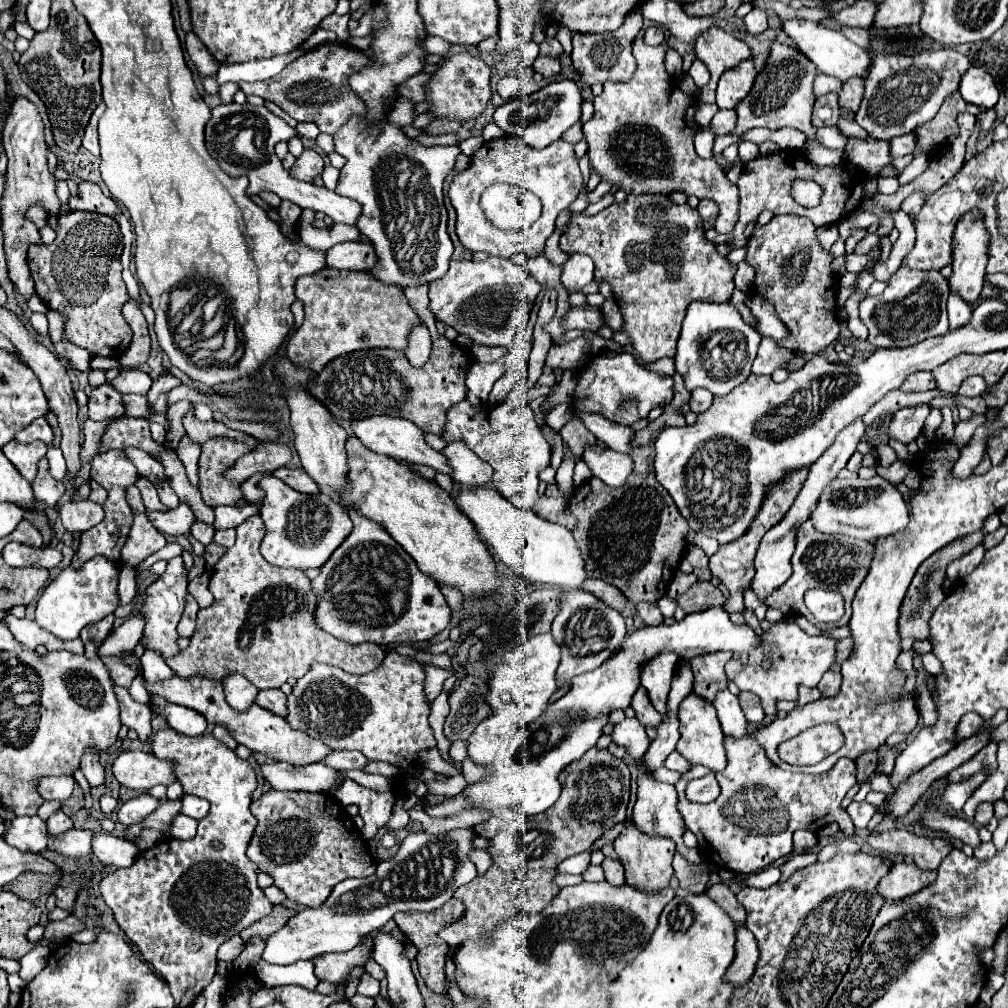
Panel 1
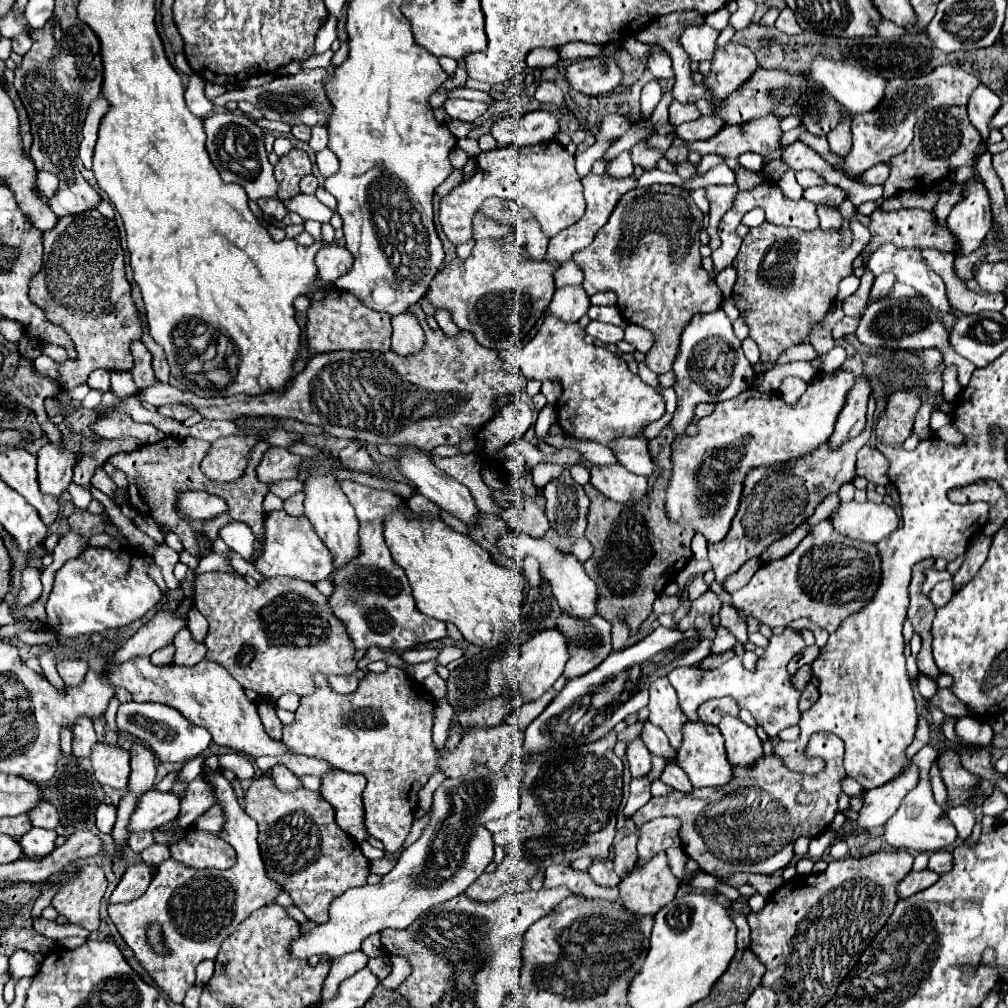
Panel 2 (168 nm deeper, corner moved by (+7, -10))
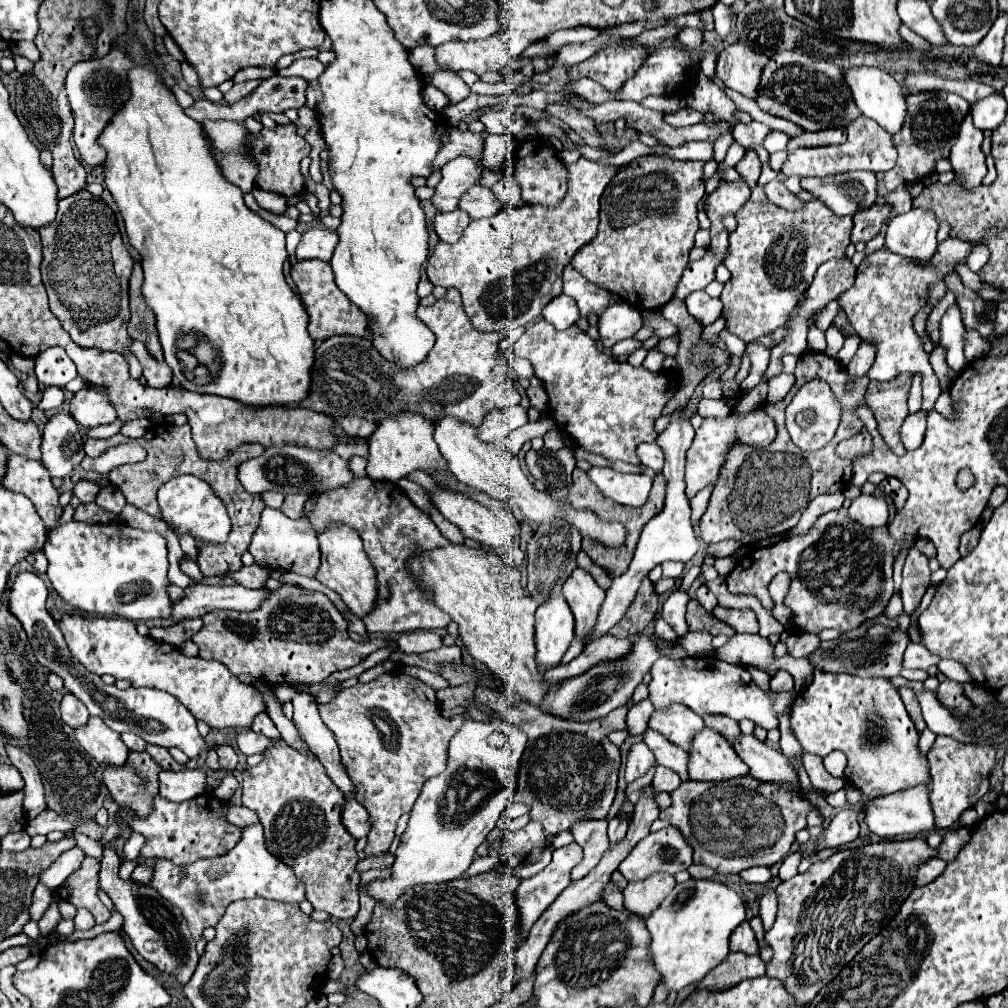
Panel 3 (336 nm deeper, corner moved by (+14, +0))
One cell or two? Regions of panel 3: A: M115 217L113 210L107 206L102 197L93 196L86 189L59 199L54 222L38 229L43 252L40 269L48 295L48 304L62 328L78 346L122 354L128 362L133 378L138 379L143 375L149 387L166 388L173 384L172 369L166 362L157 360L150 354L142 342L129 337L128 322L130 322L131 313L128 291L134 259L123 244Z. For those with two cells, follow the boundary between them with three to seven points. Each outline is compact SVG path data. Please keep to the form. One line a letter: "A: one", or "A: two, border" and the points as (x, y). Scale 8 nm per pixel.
A: two, border (132, 340), (129, 349), (140, 364), (142, 374)

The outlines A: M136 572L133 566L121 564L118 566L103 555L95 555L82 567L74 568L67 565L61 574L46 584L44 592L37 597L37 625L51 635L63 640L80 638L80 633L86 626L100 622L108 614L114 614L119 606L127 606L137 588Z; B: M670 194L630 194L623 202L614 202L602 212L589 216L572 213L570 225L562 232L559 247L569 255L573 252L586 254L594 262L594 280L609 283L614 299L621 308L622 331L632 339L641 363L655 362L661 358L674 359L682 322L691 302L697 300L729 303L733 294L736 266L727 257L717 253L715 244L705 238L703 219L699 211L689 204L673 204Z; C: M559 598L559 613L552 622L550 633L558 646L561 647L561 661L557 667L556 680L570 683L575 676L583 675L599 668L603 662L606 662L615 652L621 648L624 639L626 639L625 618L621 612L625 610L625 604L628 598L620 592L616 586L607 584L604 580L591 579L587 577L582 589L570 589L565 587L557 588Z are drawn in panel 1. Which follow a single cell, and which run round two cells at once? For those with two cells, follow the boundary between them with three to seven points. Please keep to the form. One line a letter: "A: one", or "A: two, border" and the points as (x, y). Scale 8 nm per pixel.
A: two, border (120, 566), (116, 583), (119, 605)
B: one
C: two, border (582, 589), (590, 591), (620, 613)

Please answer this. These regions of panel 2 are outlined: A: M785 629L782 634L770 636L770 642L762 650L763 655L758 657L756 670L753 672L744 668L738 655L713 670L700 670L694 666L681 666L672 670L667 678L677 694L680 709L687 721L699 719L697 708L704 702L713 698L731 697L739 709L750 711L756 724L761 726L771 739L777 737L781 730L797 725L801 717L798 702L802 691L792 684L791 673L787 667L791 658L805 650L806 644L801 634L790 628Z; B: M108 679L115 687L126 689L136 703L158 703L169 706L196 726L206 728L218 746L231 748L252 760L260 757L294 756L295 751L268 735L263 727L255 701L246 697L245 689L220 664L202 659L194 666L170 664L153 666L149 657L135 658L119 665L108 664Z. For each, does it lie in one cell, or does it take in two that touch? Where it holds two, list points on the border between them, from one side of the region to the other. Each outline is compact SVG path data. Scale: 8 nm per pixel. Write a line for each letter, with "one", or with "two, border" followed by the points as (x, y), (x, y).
A: one
B: one

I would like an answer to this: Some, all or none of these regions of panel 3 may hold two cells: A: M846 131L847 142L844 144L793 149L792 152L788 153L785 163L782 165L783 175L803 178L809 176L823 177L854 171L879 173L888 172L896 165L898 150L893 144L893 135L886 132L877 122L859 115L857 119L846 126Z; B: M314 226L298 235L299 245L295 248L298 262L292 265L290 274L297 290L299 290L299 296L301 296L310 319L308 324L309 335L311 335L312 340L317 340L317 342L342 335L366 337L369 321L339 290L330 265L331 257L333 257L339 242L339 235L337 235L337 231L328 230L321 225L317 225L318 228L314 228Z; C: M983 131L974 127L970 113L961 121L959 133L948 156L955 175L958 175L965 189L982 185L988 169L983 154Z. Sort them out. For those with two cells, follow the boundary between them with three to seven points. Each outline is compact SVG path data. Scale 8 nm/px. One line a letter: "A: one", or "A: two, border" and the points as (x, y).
A: one
B: two, border (298, 261), (301, 259), (318, 258), (329, 262)
C: one

